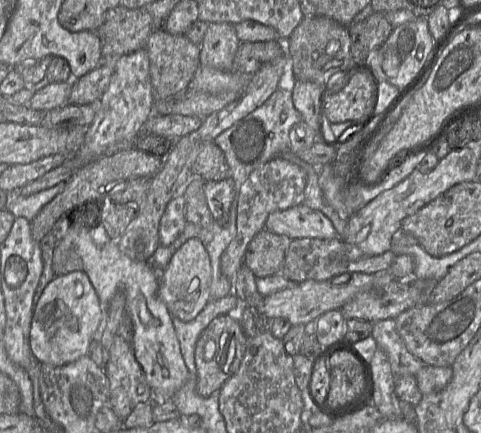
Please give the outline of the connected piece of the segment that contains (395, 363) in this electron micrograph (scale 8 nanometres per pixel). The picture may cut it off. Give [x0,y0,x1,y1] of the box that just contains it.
[372,318,427,382]

